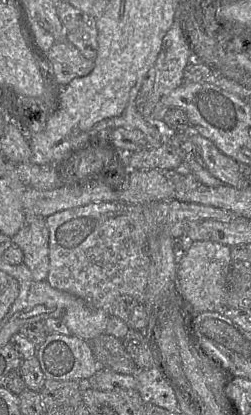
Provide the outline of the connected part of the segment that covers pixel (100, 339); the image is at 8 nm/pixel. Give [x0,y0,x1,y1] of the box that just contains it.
[89,334,140,375]

